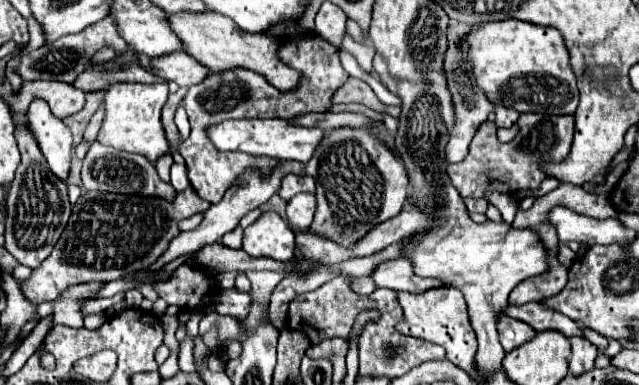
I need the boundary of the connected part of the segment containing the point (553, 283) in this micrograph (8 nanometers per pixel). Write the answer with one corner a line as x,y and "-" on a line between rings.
550,256
550,270
542,276
530,278
520,282
516,290
510,294
510,304
526,304
530,300
546,300
556,296
568,282
568,270
556,260
556,256

